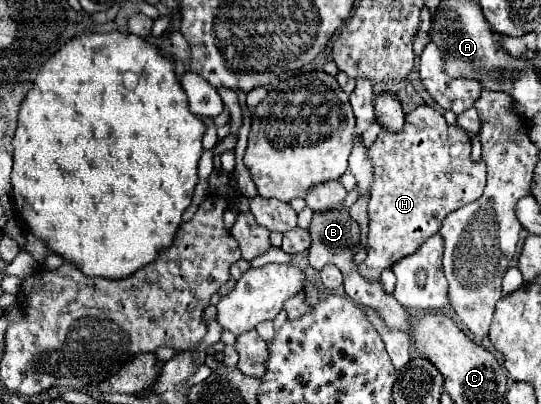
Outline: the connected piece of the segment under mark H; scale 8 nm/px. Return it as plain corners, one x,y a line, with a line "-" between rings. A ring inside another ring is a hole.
417,106
415,110
411,110
411,112
407,114
407,118
405,118
405,128
403,128
403,132
393,134
393,132
381,130
381,134
377,136
377,140
375,140
373,146
369,148
369,158
373,160
373,188
371,188
371,198
369,198
369,232
367,232
367,238
369,238
369,240
367,240
367,256
365,256
365,260
359,264
359,272
361,272
363,276
377,280
385,268
391,268
397,260
401,260
401,258
413,254
427,238
435,236
435,234
439,232
441,222
443,222
443,218
445,218
447,214
451,214
453,210
459,210
461,206
465,206
465,204
469,204
469,202
475,202
475,200
483,194
483,188
485,188
485,164
483,164
483,162
477,162
477,164
471,162
469,154
471,154
471,140
469,140
469,136
467,136
459,126
447,124
445,118
443,118
435,108
431,108
431,106

